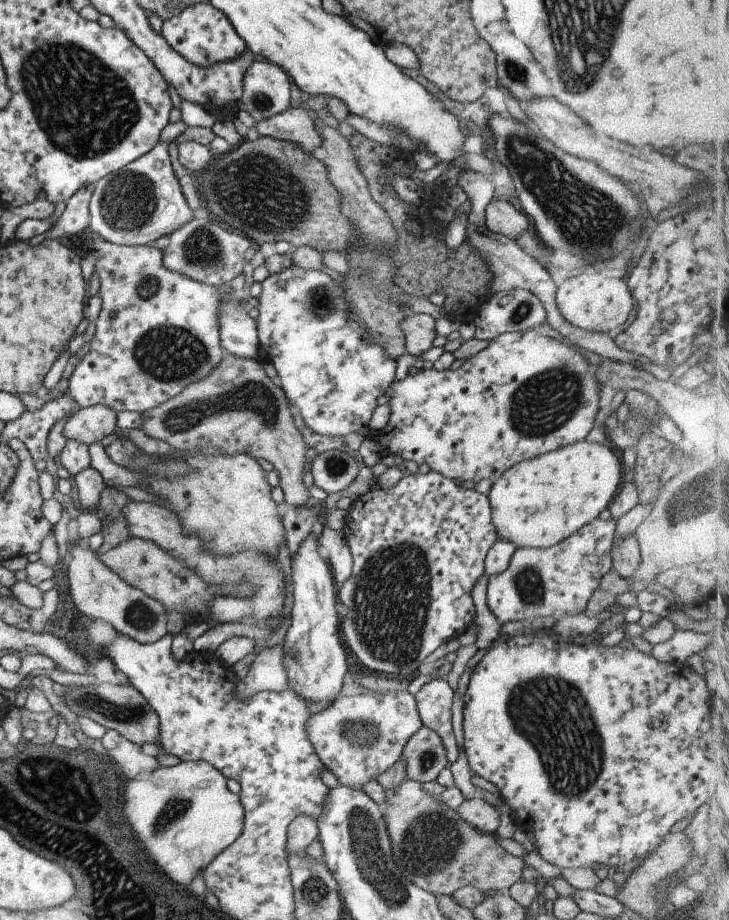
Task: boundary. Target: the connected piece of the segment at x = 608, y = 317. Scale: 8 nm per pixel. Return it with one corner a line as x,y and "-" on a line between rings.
600,272
583,275
588,276
578,276
578,278
574,276
574,278
564,280
558,292
555,292
560,314
570,324
590,332
608,333
629,322
634,313
635,300
628,290
628,283
621,278
602,278
598,276

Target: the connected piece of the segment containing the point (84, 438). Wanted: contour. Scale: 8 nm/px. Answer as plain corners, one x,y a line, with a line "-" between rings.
108,406
81,407
69,417
63,427
66,440
77,440
89,446
100,443
102,438
114,434
117,428
117,412

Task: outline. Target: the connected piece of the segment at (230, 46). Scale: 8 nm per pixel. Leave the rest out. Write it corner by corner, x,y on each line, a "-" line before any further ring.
210,2
188,6
182,14
177,14
164,20
161,35
164,40
188,62
196,63
196,66
212,66
216,62
230,62
240,58
248,51
248,46
241,36
238,36
228,17

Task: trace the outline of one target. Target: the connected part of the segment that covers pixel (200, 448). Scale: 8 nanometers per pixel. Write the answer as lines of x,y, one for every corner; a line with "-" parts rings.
226,352
222,362
202,380
192,382
176,396
162,402
156,408
142,412
142,430
148,437
162,440
178,451
200,452
200,454
249,454
256,460
267,459
279,474
279,485
288,504
314,508
310,494
304,484
304,462
306,445
301,427
292,418
289,400
282,387
267,376
263,364
258,360
236,358

